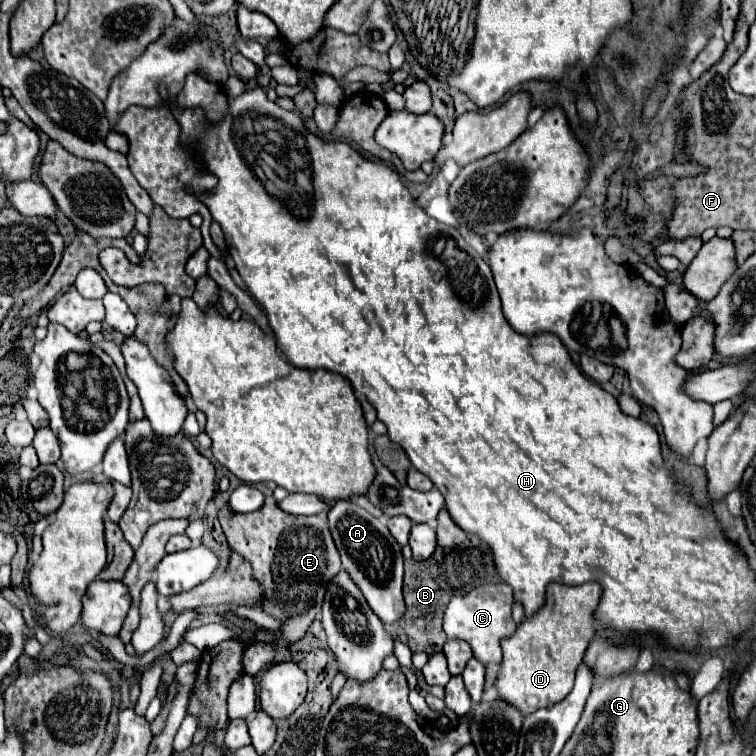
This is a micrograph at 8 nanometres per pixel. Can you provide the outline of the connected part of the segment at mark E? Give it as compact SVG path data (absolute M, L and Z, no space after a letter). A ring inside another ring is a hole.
M267 497L267 503L259 511L253 511L253 513L233 513L231 507L225 505L219 509L219 521L225 531L229 547L233 551L237 551L239 555L243 555L251 563L253 575L265 591L265 597L263 597L259 609L273 615L275 619L281 619L285 625L281 631L275 631L277 643L289 645L289 643L301 639L307 633L311 621L321 613L323 591L327 589L327 581L331 581L331 575L335 575L335 571L341 571L339 551L337 551L337 547L331 539L329 527L327 527L327 513L321 511L311 517L291 515L291 513L281 511L273 497Z

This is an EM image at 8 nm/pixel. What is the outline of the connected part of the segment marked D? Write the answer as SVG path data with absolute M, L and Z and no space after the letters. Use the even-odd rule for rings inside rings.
M589 581L577 587L549 583L543 607L517 625L517 631L501 639L503 663L497 679L499 697L519 707L525 715L551 703L559 703L575 681L577 665L583 661L585 649L595 637L595 609L601 599L601 585Z

